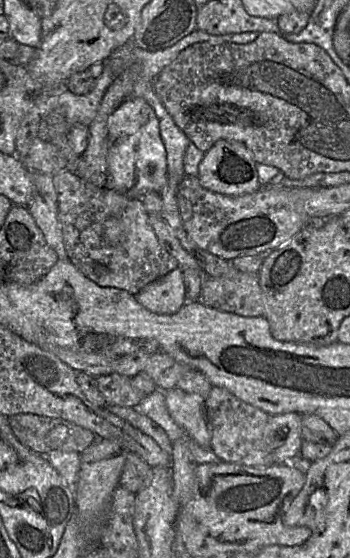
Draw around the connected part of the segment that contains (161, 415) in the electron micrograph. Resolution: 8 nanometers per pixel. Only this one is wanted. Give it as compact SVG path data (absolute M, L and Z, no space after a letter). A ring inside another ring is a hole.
M157 389L144 396L135 407L138 412L158 424L174 442L186 438L184 430L172 419L166 406L165 391Z

